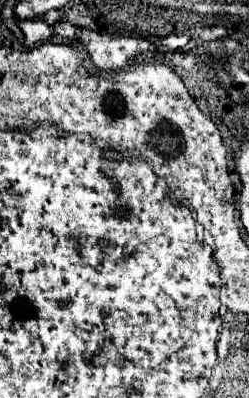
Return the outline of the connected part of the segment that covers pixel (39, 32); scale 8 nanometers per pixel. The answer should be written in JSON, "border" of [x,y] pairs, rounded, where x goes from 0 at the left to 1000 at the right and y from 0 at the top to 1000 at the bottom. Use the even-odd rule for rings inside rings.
{"border":[[[92,48],[76,53],[76,68],[100,88],[92,108],[108,118],[133,118],[157,103],[189,103],[205,93],[205,63],[189,63],[173,48]]]}

